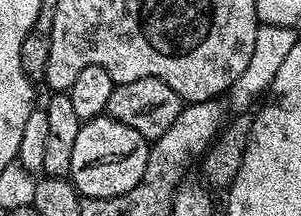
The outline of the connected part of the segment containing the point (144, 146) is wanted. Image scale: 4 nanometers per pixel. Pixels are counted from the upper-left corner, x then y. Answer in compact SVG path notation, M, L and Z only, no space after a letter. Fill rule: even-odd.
M105 114L95 116L85 121L80 134L76 134L68 179L78 195L87 200L107 200L128 194L138 185L140 178L144 178L150 146L151 141L132 130L132 126L124 126L124 122L116 122Z

